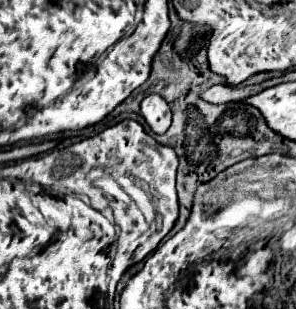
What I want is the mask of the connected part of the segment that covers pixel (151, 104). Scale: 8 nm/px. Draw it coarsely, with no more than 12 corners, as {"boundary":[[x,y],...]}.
{"boundary":[[160,95],[142,101],[146,123],[156,135],[168,131],[172,111]]}

